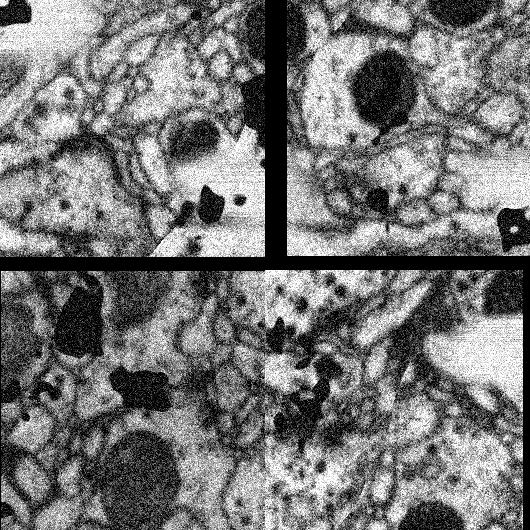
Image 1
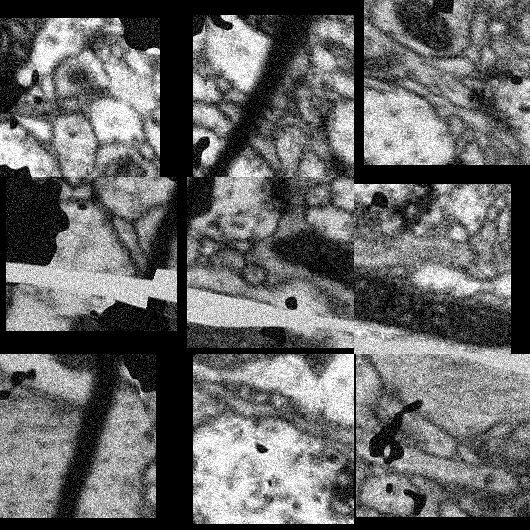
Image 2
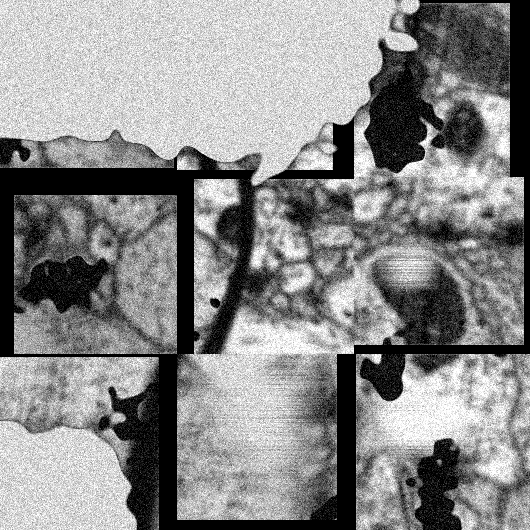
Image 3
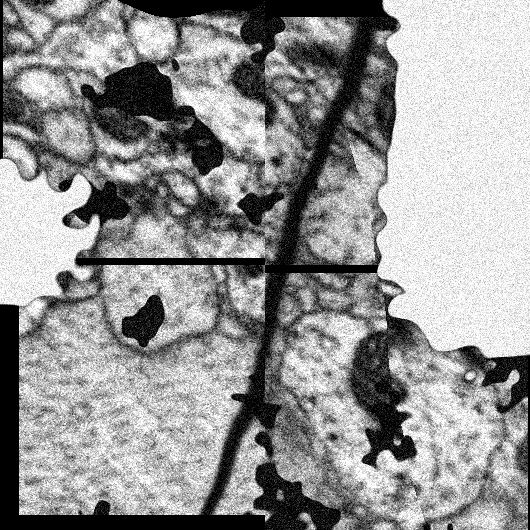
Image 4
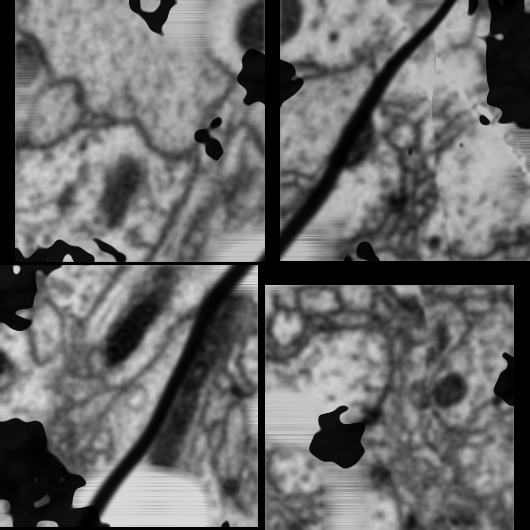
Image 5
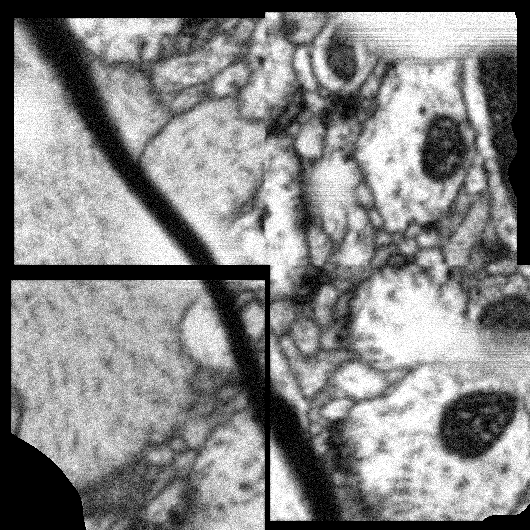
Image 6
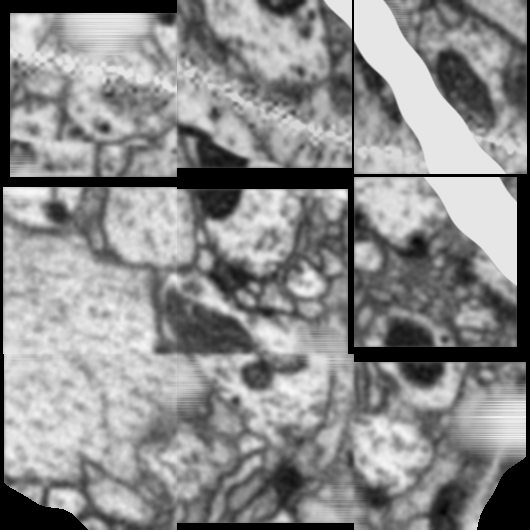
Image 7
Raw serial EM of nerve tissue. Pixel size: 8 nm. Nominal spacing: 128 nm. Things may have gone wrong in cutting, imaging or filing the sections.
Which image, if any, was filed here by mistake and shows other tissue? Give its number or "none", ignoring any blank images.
1

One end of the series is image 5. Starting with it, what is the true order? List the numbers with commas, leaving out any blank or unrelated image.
5, 2, 7, 3, 6, 4

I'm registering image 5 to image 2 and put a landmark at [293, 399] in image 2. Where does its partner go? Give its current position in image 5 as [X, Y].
[173, 257]

